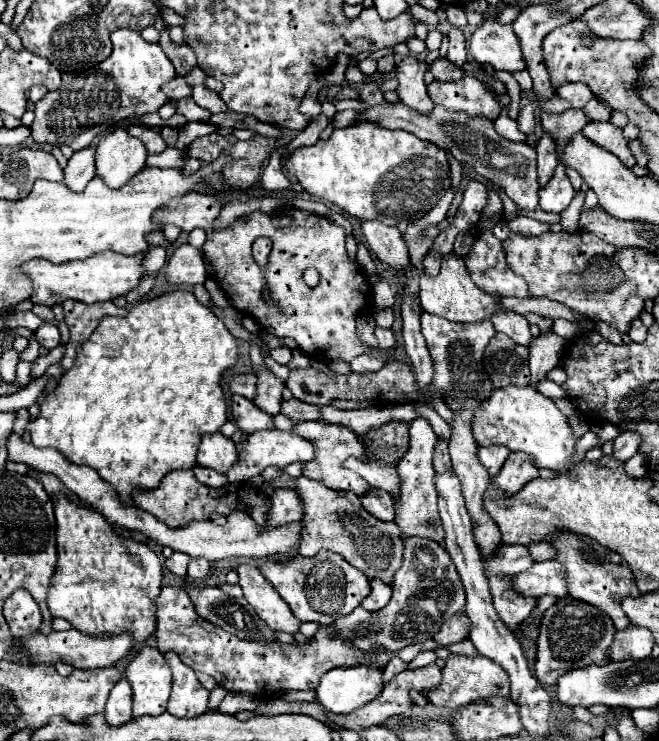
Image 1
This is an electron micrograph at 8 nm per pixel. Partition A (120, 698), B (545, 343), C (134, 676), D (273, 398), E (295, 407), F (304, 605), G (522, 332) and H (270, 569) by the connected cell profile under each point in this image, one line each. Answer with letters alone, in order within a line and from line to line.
A
B
C
D
E
F H
G

